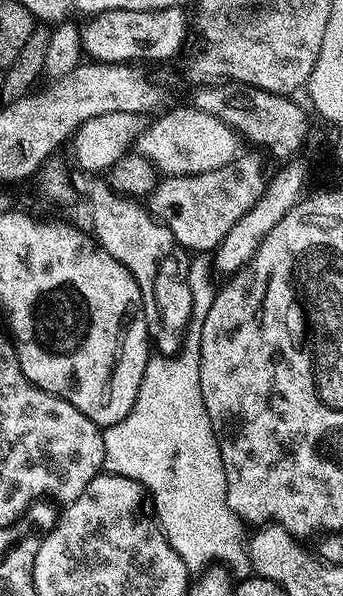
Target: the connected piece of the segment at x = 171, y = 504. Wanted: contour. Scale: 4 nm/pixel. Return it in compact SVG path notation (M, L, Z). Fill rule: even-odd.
M196 253L188 264L188 284L192 312L178 350L171 355L153 354L148 360L142 385L138 389L135 405L128 416L114 425L103 428L104 465L103 470L110 475L130 477L143 485L150 496L150 503L156 506L155 518L160 530L170 541L174 553L182 557L189 572L199 573L212 564L228 567L237 580L249 578L253 574L252 562L248 556L246 524L230 509L226 501L226 469L222 461L220 446L206 413L206 401L202 401L202 373L200 372L200 350L202 349L202 325L206 325L206 313L214 305L218 282L214 276L214 259L208 253Z

